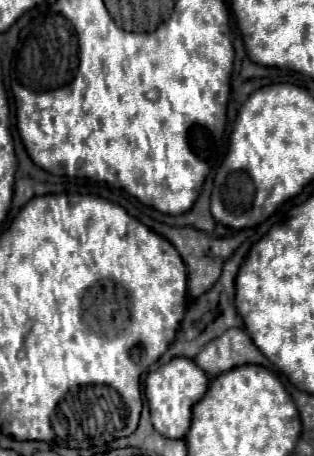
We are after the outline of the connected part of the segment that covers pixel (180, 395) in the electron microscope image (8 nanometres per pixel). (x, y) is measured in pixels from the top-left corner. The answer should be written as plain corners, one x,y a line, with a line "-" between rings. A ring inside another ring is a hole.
173,358
169,364
153,370
145,378
145,396
151,410
151,422
165,438
185,438
191,426
191,408
207,392
207,374
189,358

